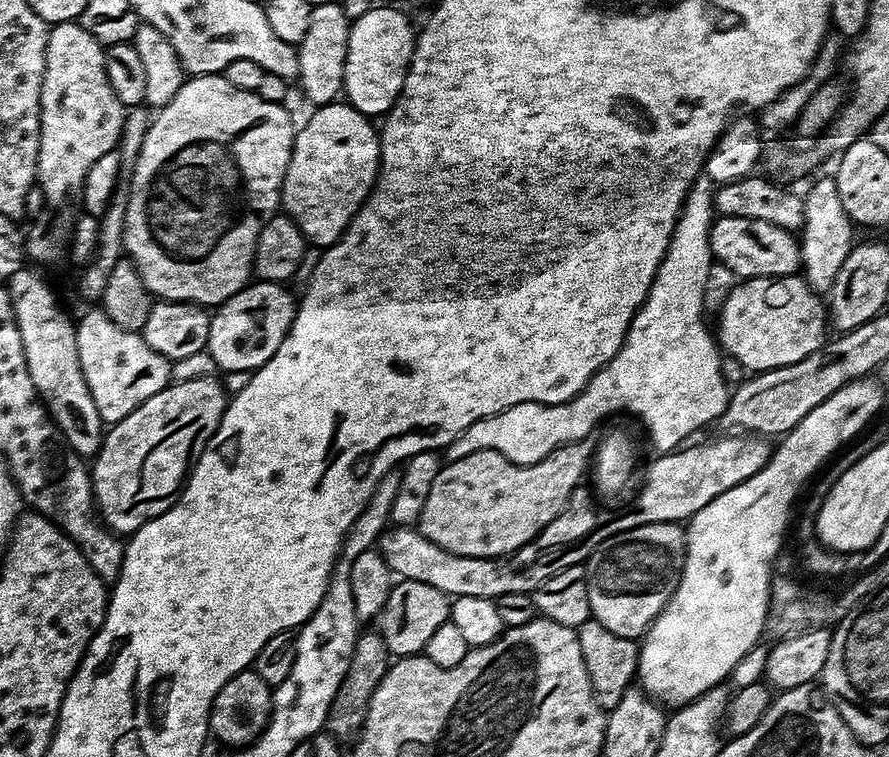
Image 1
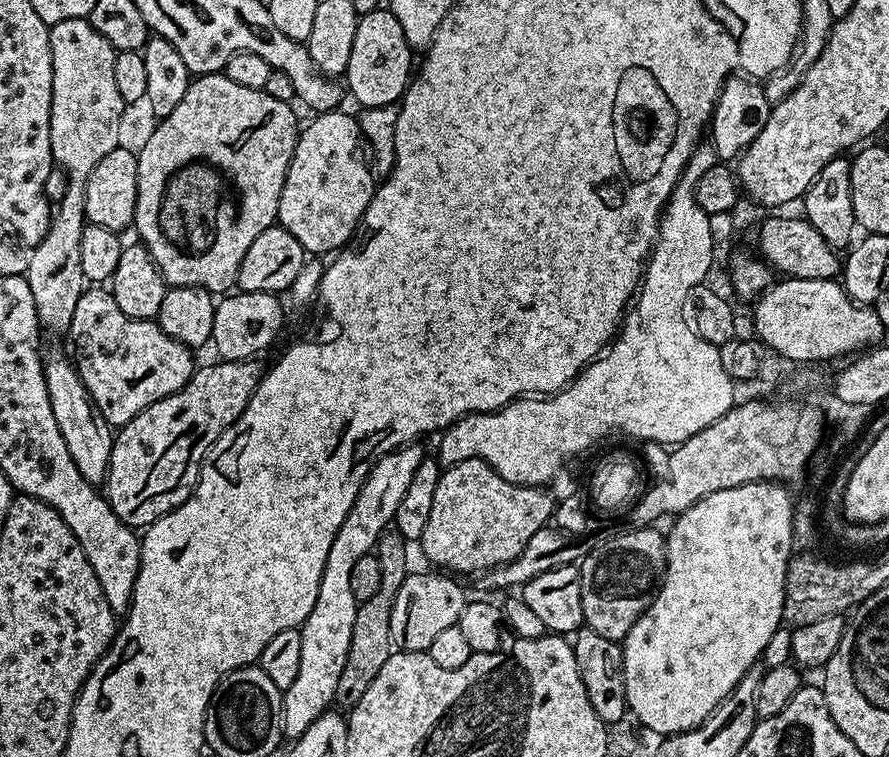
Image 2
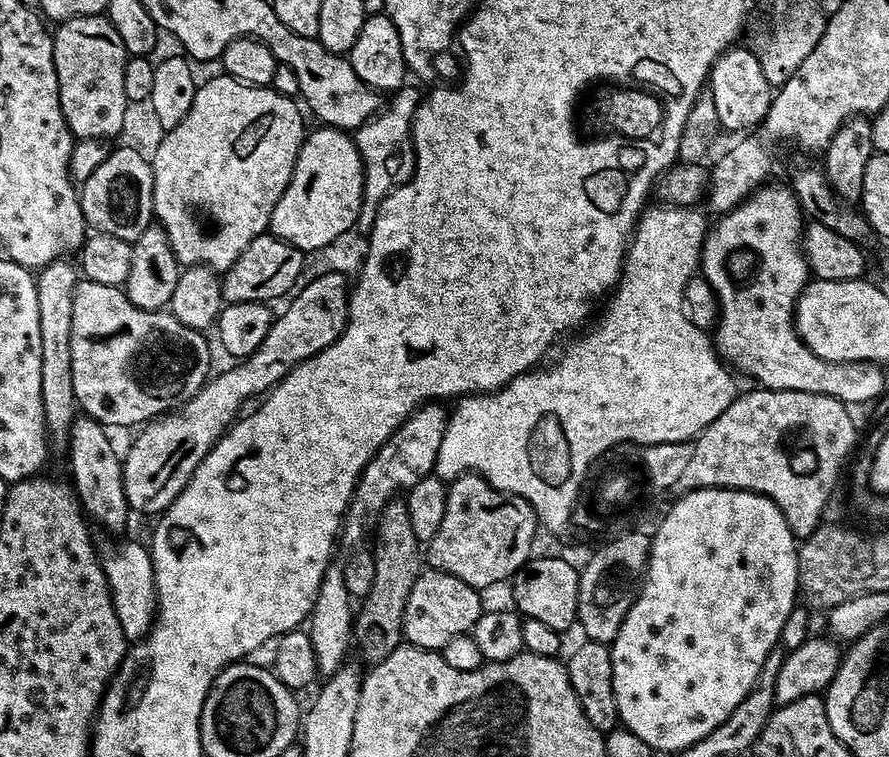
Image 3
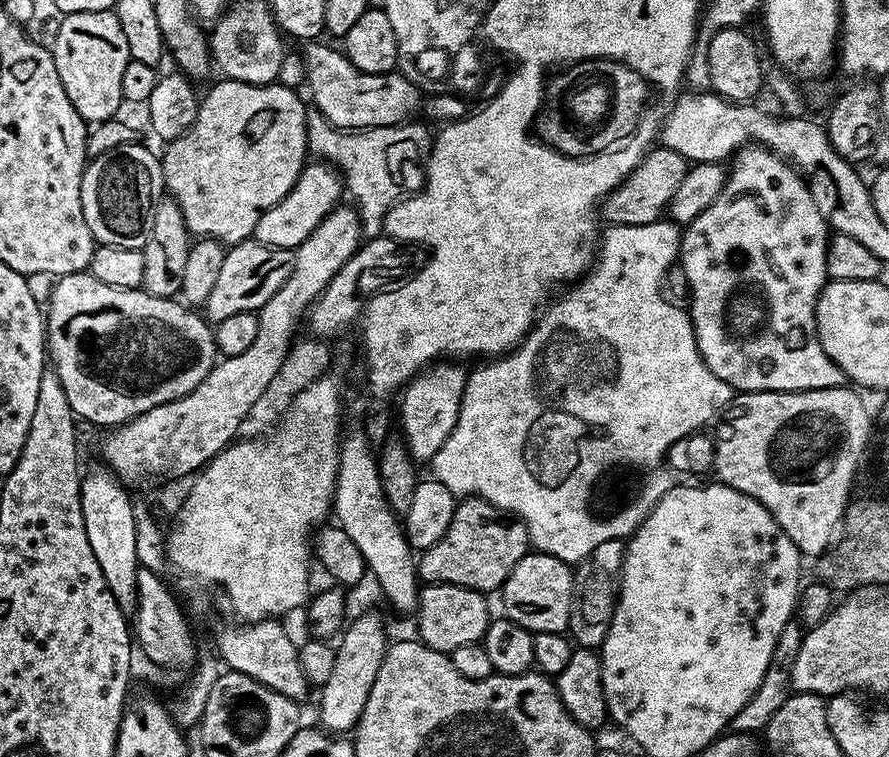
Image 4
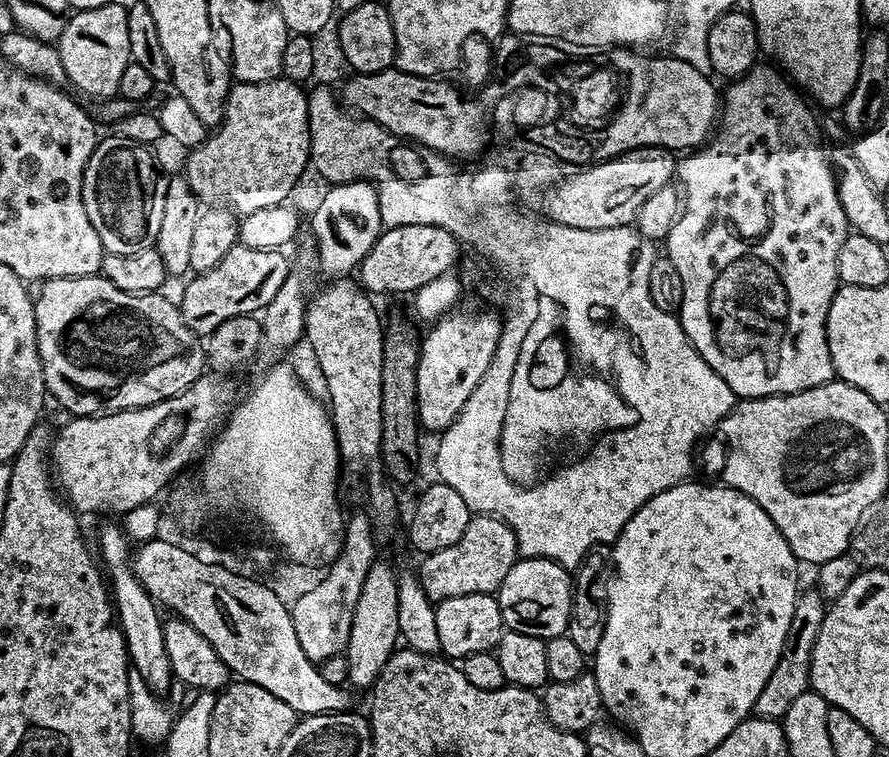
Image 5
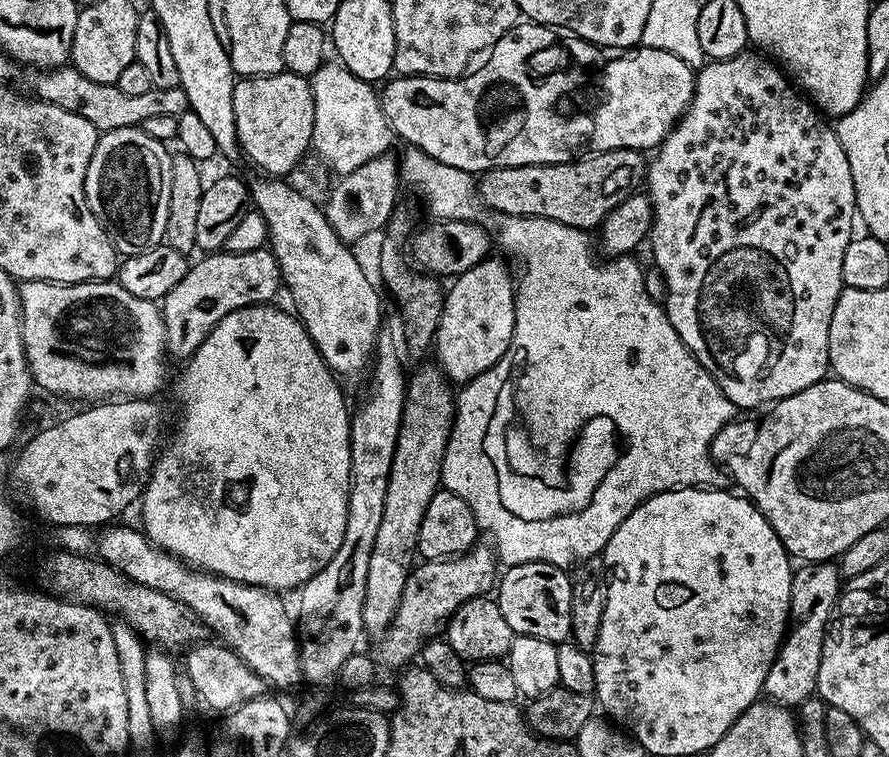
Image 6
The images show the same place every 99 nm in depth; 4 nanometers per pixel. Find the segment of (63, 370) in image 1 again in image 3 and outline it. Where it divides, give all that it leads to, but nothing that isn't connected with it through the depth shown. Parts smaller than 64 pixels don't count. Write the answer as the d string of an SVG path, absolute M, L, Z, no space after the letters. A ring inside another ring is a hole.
M83 414L77 415L72 429L68 435L68 447L66 455L68 455L68 468L72 471L70 483L76 493L76 498L80 502L80 507L84 509L87 519L93 525L101 524L108 532L120 532L124 528L124 523L130 517L130 509L126 502L126 494L124 493L124 466L122 463L121 453L116 453L116 448L112 445L112 440L108 437L109 429L105 425L99 424L97 420Z

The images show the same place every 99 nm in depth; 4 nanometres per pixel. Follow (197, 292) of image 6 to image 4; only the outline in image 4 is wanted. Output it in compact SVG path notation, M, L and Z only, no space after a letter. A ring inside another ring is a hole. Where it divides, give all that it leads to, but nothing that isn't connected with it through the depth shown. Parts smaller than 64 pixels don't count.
M255 238L244 240L241 244L231 245L224 253L218 282L210 289L210 298L206 298L206 302L202 305L203 315L209 321L219 322L232 317L233 314L259 313L260 308L266 306L266 302L270 302L270 298L274 298L274 294L278 294L278 290L282 290L282 282L286 282L286 278L290 278L290 274L294 270L295 257L295 251L291 248L267 248L261 240Z

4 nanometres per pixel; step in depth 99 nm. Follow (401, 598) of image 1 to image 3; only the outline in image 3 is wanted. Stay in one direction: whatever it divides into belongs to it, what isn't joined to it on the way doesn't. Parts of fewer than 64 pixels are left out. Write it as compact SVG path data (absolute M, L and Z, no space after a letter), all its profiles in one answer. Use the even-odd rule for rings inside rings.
M421 571L414 582L414 590L410 590L410 598L406 598L404 640L415 648L442 650L450 638L469 635L480 615L486 611L486 604L480 601L480 596L477 589L462 582L462 578L454 578L454 574Z

